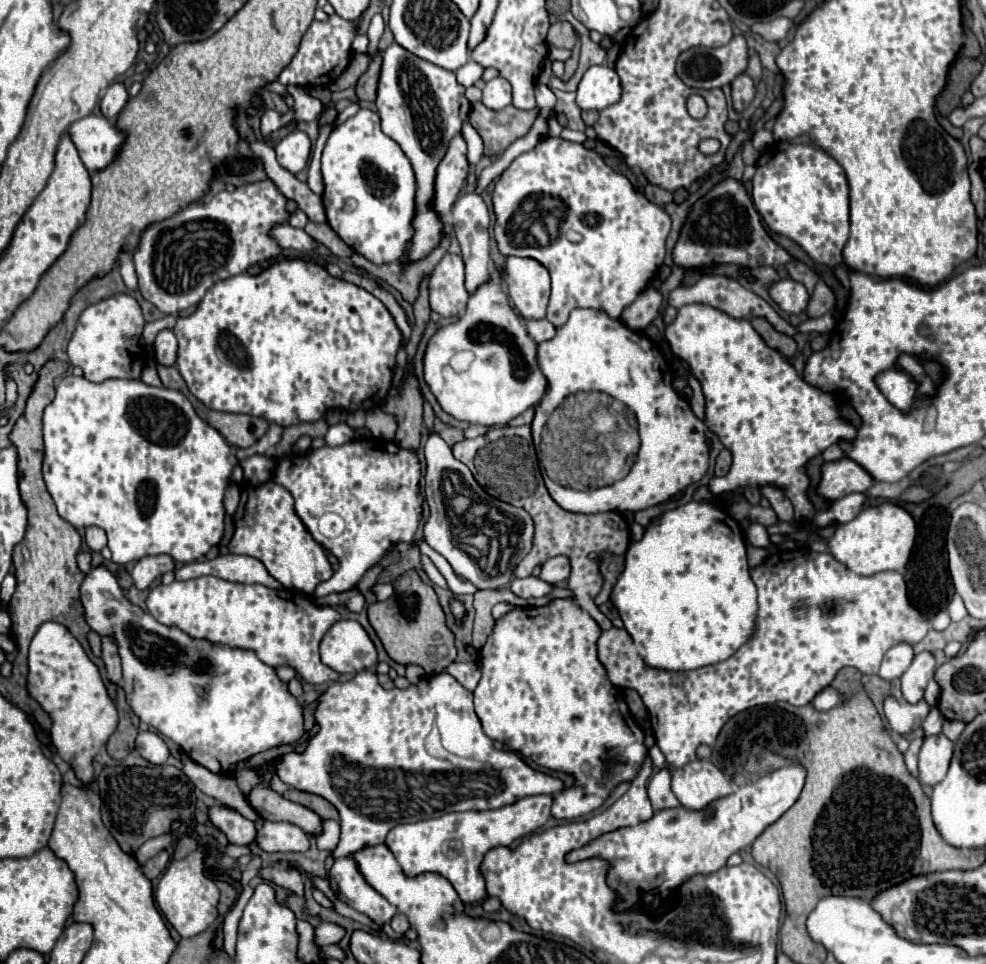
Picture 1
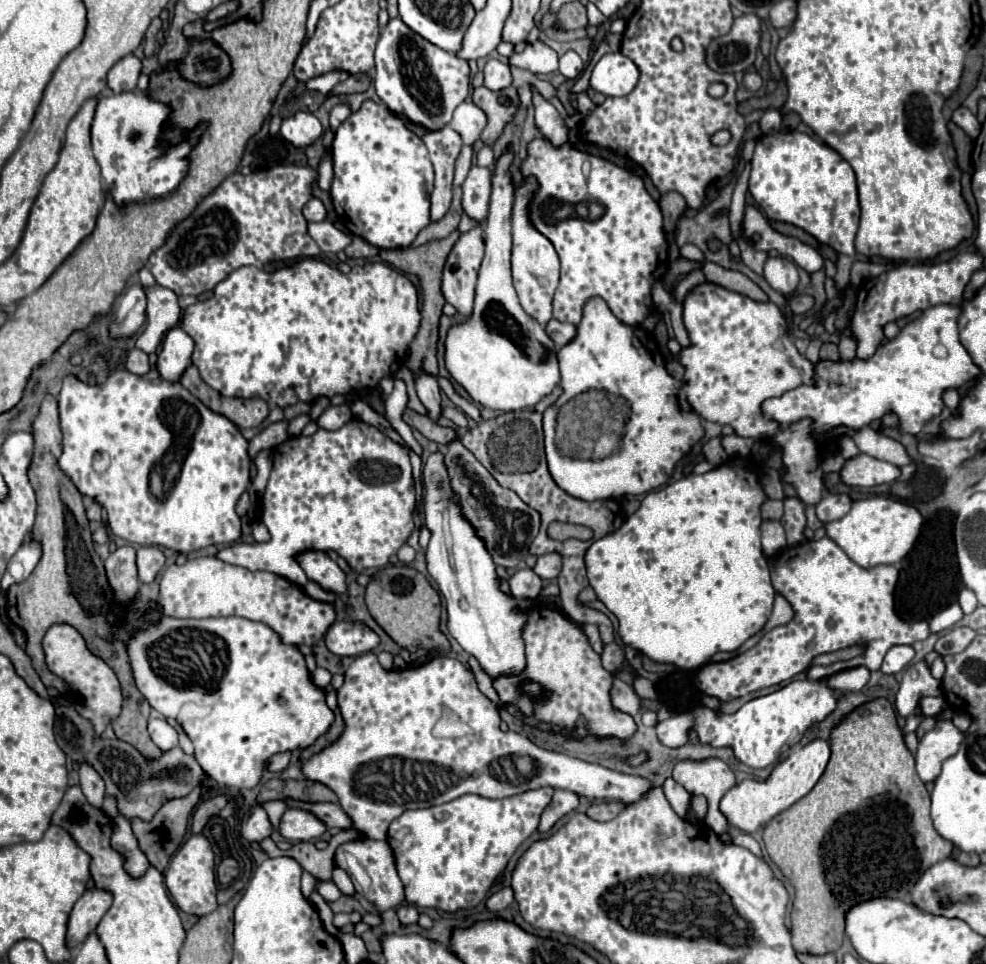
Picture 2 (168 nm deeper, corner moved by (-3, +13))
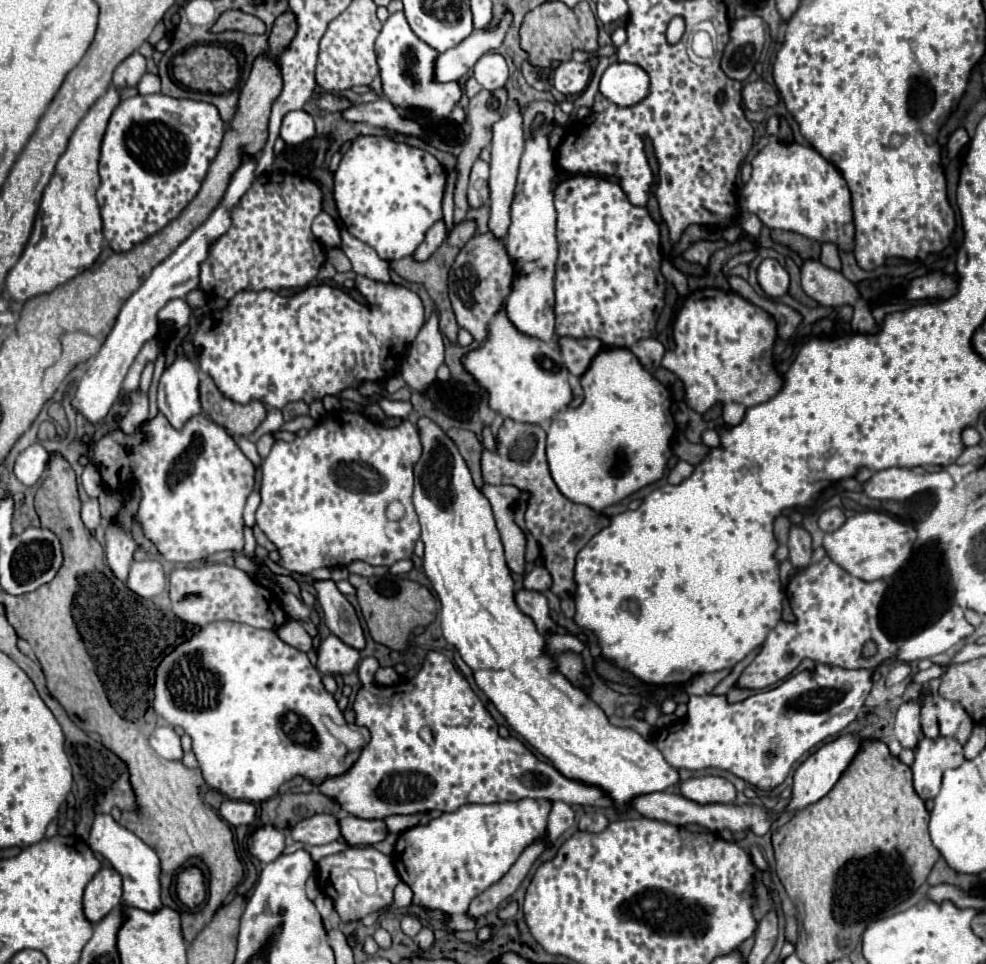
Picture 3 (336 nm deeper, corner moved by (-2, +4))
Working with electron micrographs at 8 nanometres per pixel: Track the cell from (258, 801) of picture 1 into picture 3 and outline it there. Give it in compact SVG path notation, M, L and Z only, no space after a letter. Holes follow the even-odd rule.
M344 816L340 824L342 824L342 836L354 846L378 844L388 834L384 820L364 820L356 816Z

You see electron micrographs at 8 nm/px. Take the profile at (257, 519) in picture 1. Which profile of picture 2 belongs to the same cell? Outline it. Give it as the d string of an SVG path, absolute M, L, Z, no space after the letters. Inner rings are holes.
M307 549L307 553L299 553L297 557L301 569L307 573L307 577L315 583L319 583L323 589L335 591L339 595L343 595L347 591L345 587L345 573L343 569L329 559L327 553L323 551L315 551L315 549Z

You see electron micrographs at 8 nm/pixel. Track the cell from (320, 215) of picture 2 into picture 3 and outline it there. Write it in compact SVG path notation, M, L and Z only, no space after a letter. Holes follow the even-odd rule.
M320 212L312 224L312 232L314 236L328 248L338 248L338 242L342 242L340 238L340 228L336 226L336 222L326 214L326 212Z

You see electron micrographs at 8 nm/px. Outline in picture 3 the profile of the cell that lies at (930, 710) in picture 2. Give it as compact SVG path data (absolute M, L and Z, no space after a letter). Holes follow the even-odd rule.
M940 700L938 708L940 708L940 714L938 714L940 734L954 736L966 712L962 710L962 706L958 706L958 702L950 702L950 700Z

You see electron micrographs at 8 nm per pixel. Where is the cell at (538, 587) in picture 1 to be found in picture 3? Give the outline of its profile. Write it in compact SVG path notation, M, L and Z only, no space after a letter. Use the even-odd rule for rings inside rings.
M522 588L516 592L516 604L526 616L530 616L534 620L534 624L542 636L550 636L556 632L556 624L550 620L548 602L540 592Z

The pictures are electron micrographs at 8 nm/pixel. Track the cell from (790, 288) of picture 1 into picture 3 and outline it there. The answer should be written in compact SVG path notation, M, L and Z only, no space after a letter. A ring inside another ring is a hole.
M766 258L758 266L758 284L762 286L762 290L770 298L780 298L780 296L784 296L788 292L790 276L788 276L788 272L782 268L782 264L778 260Z

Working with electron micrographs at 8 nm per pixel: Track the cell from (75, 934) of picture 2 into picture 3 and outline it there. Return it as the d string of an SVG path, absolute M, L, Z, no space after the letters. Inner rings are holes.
M102 866L84 892L84 912L90 922L102 920L120 906L122 878L112 866Z

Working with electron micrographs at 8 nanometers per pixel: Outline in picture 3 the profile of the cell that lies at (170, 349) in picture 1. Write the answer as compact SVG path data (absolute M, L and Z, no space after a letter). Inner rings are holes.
M178 348L174 364L164 370L158 384L158 408L176 430L202 412L198 386L200 378L196 364Z

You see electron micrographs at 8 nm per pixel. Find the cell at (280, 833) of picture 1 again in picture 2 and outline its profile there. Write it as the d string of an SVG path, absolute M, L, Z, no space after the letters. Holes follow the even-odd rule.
M287 809L279 823L281 837L289 841L313 841L325 831L327 827L313 813L303 809Z

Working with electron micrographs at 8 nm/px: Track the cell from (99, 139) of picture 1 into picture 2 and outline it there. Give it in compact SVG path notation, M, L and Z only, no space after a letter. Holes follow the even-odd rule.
M141 91L99 97L91 125L91 145L93 155L101 167L105 185L109 187L115 203L125 205L131 201L151 201L155 197L169 195L185 177L187 155L191 153L205 125L199 125L193 133L189 133L183 143L163 149L159 133L167 115L167 105L151 101Z

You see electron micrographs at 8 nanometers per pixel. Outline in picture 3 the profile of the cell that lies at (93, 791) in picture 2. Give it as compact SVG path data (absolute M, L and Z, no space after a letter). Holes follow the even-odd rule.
M98 814L88 838L88 846L104 856L112 868L116 868L124 882L124 896L122 906L126 908L138 908L146 912L156 912L164 904L160 900L160 860L158 854L144 844L134 832L120 828L118 822L110 814Z

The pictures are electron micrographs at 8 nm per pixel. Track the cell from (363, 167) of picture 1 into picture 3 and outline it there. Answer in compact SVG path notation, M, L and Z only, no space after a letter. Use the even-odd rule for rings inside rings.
M360 136L342 156L334 174L334 198L346 230L372 246L380 258L392 262L404 256L412 256L414 250L422 244L428 228L442 220L442 196L446 178L448 172L426 150L394 142L386 136Z

